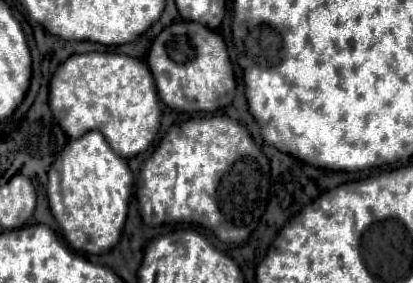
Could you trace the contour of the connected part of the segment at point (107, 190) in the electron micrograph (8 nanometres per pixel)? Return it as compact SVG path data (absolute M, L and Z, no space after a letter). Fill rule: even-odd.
M88 131L80 139L70 140L59 153L48 171L47 196L50 211L56 217L68 245L75 251L98 255L112 249L121 234L128 215L128 199L132 195L134 177L128 161L116 155L100 131Z

